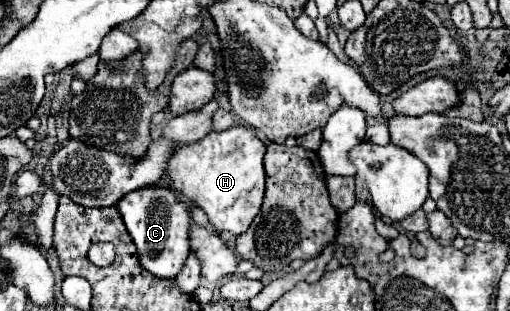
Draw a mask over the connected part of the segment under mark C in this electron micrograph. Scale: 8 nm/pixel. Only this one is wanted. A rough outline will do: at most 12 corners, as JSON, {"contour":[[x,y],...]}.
{"contour":[[150,185],[116,207],[140,265],[174,279],[190,255],[188,205]]}

